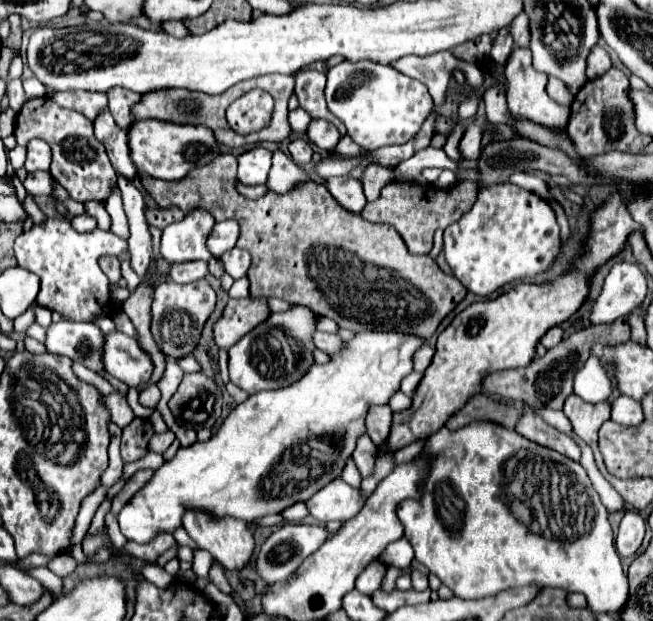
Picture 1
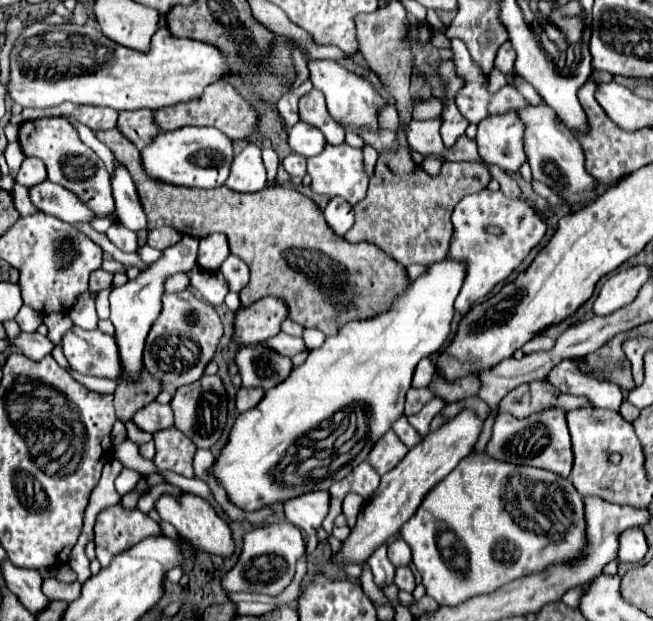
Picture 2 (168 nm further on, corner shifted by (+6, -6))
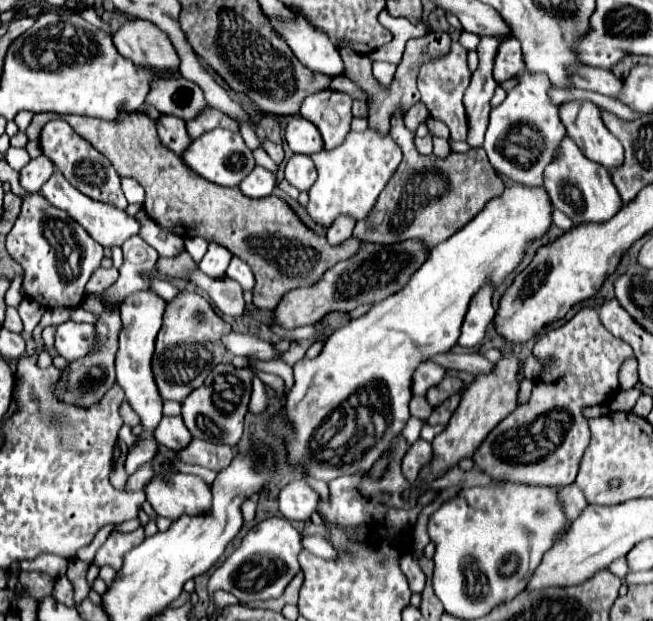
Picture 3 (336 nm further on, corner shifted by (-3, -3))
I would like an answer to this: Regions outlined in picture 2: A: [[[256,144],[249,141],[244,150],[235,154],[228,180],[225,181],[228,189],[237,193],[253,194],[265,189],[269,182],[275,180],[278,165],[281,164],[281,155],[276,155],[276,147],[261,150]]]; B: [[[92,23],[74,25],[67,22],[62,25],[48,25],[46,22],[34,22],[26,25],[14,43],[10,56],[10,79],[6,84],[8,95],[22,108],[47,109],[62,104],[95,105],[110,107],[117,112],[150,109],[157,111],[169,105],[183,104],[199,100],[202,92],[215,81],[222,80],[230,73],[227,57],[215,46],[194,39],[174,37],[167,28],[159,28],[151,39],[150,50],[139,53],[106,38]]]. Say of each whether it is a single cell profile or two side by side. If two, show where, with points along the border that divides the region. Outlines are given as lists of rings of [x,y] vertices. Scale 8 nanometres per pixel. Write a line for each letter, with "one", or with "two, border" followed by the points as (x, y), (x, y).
A: two, border (261, 150), (260, 156), (268, 182)
B: one

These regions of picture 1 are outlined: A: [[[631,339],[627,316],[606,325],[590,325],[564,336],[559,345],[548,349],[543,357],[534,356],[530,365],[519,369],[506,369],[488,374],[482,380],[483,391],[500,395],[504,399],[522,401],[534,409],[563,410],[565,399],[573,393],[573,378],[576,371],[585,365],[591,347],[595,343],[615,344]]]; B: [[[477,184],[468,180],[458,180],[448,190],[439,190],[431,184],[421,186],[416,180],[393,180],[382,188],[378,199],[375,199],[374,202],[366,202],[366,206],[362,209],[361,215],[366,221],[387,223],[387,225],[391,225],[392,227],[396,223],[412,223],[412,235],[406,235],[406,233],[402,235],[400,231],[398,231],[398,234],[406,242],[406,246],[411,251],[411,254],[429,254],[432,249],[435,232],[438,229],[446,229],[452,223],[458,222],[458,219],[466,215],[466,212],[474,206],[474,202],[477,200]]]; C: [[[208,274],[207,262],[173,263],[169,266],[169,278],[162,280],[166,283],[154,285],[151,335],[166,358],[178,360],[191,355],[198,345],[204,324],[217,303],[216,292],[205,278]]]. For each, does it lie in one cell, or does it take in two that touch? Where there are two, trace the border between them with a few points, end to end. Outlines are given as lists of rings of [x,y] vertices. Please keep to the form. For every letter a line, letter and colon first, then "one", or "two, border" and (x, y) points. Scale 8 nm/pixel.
A: one
B: one
C: two, border (204, 278), (183, 283), (168, 279)

